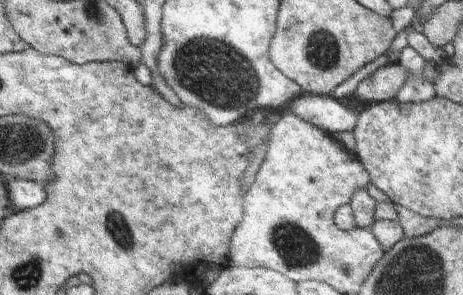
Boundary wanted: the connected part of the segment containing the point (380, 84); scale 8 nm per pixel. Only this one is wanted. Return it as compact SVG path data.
M399 63L386 64L361 81L353 98L365 105L393 100L407 79L408 72Z

